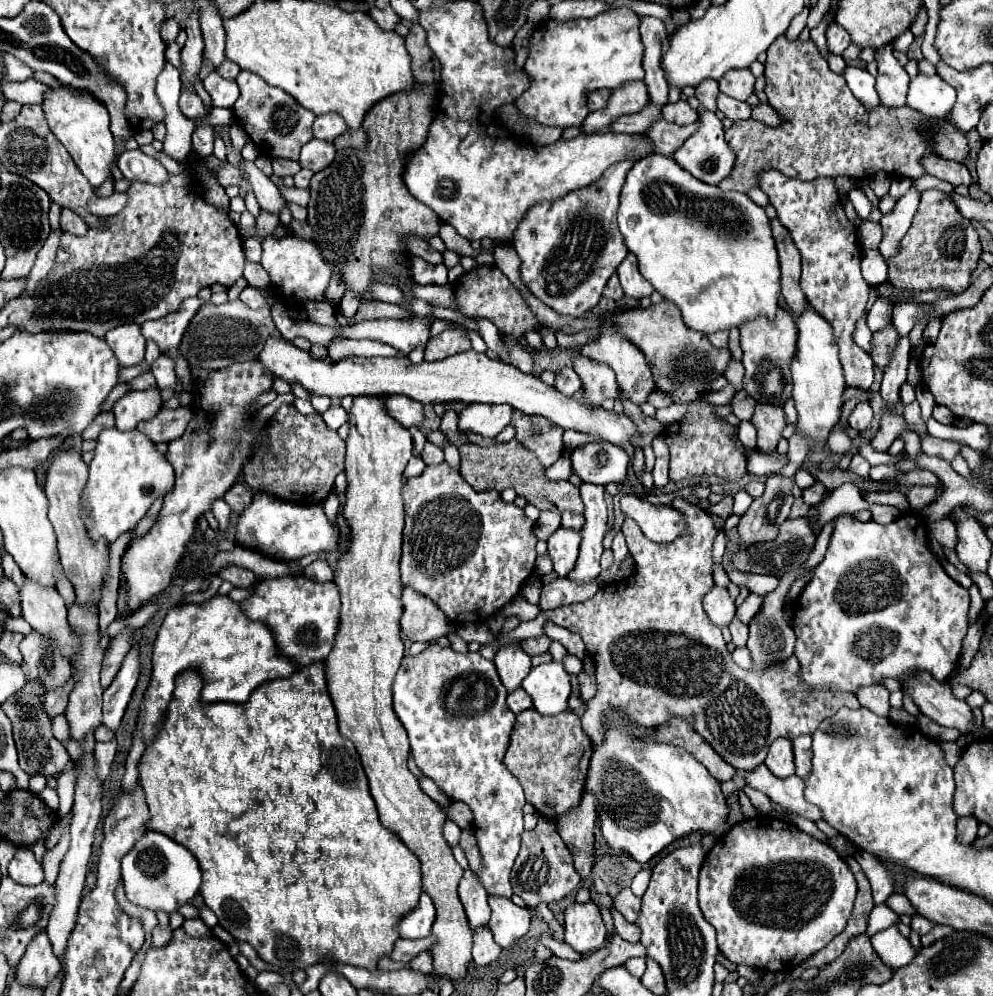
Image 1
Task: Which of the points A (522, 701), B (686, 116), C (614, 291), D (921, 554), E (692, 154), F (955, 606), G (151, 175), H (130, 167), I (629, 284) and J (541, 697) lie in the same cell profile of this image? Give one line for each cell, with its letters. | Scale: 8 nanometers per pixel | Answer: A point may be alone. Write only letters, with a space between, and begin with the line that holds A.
A
B
C
D F
E
G H
I
J

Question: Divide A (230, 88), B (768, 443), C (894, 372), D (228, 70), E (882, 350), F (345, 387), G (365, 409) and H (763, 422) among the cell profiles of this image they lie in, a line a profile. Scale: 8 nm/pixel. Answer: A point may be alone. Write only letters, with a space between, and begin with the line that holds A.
A
B H
C
D
E
F
G

